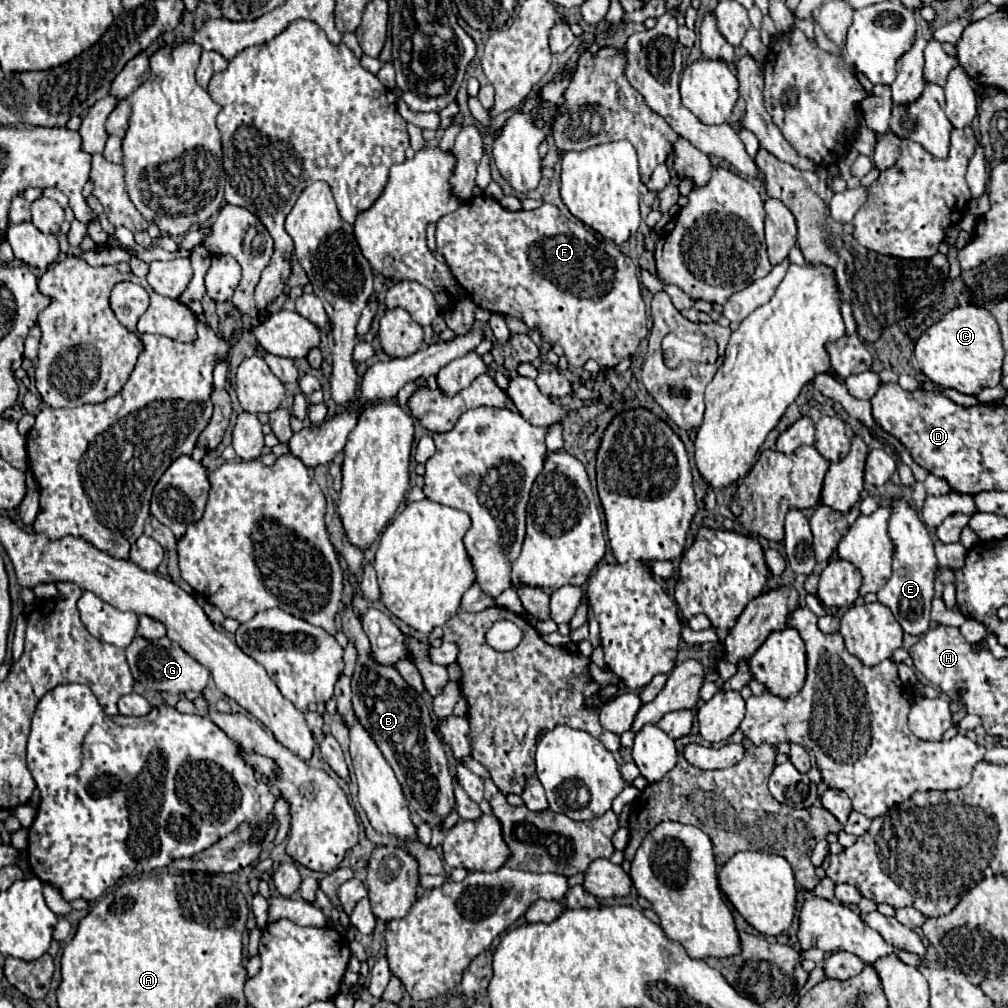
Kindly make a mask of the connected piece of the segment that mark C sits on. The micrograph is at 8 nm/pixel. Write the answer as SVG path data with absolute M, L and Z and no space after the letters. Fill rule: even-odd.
M958 306L922 332L914 346L916 368L934 384L962 394L978 394L986 386L998 386L1002 378L1004 348L994 316L982 306Z

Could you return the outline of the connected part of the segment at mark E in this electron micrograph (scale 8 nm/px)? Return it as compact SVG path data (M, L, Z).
M890 498L890 520L888 520L888 536L894 542L892 556L892 578L878 592L878 602L888 606L902 626L904 632L912 636L920 636L930 628L930 600L934 598L934 566L936 554L930 540L930 532L924 522L918 518L918 512L900 498Z

